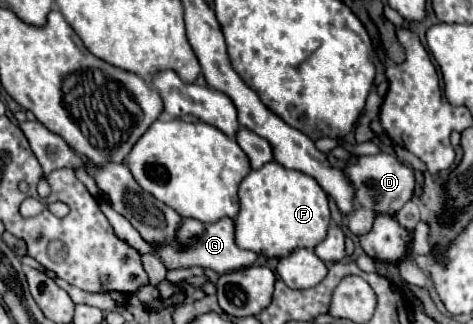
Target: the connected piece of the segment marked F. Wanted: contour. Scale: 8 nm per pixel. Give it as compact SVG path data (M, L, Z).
M271 161L257 171L251 171L239 185L241 211L235 217L235 241L241 249L255 251L265 257L285 257L295 249L313 249L331 223L329 197L323 187L309 175L281 167Z

